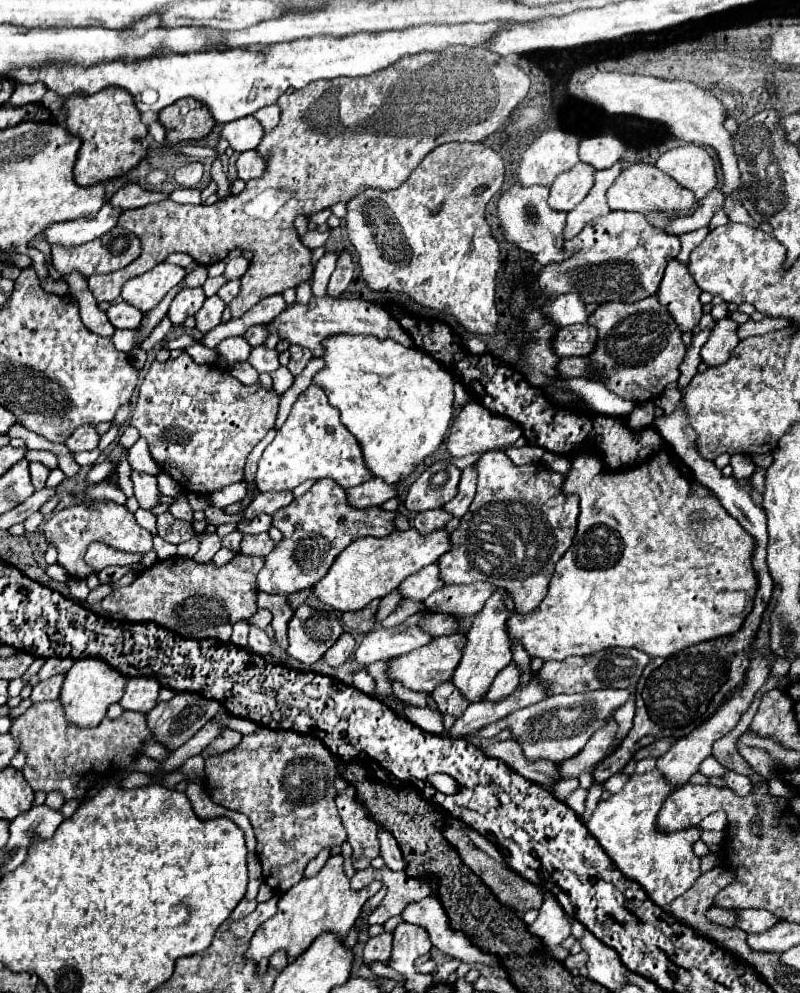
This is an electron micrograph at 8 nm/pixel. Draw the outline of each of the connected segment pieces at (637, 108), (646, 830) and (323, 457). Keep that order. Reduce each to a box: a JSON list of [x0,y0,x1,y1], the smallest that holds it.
[[584,73,752,225],[586,769,702,907],[256,385,372,491]]

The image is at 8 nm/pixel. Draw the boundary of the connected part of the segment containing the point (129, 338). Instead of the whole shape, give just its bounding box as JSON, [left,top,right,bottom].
[112,327,140,353]

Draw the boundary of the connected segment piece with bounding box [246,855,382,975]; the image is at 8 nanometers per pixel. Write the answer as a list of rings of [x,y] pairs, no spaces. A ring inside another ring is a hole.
[[[332,855],[318,875],[314,875],[310,879],[302,879],[300,883],[296,883],[292,889],[288,889],[278,899],[276,915],[260,925],[260,929],[250,939],[250,947],[246,951],[246,957],[256,961],[258,975],[266,973],[268,961],[276,951],[286,951],[286,955],[290,959],[296,959],[314,943],[314,939],[320,933],[330,931],[340,939],[344,939],[348,935],[348,931],[356,923],[366,899],[372,897],[382,885],[374,883],[370,887],[354,891],[350,887],[350,879],[344,875],[342,861],[344,861],[342,855]]]

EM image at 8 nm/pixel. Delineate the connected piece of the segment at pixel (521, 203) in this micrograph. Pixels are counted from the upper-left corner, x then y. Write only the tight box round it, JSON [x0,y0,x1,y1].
[498,183,575,265]

